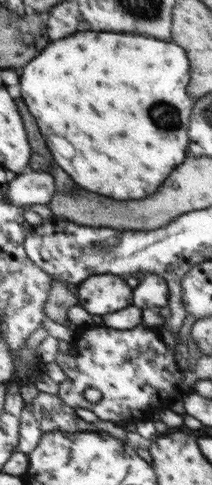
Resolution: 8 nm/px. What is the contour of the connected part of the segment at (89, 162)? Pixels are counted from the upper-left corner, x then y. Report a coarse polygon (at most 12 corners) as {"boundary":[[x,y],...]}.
{"boundary":[[53,41],[21,96],[81,187],[145,199],[187,158],[192,65]]}

